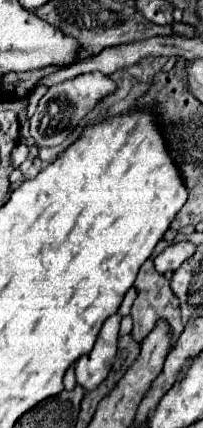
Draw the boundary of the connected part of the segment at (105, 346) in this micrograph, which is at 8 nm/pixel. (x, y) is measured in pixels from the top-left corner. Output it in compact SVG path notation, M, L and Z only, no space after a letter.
M117 313L111 315L101 327L93 351L89 355L83 355L75 363L77 383L83 389L87 389L87 391L97 389L105 381L105 377L109 375L113 361L115 361L115 353L117 353L119 323L121 323L121 317Z

